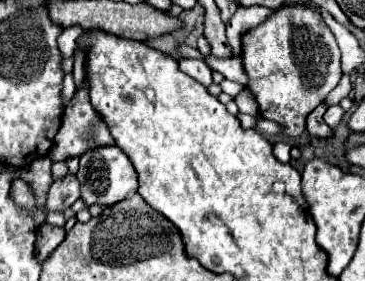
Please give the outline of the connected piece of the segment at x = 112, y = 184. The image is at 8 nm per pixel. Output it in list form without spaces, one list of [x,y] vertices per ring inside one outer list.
[[[104,145],[98,149],[88,149],[80,157],[80,167],[76,173],[82,189],[82,199],[92,205],[92,203],[104,203],[112,205],[122,199],[126,199],[132,191],[136,191],[138,181],[136,181],[136,171],[130,165],[130,159],[118,149],[118,145]]]

